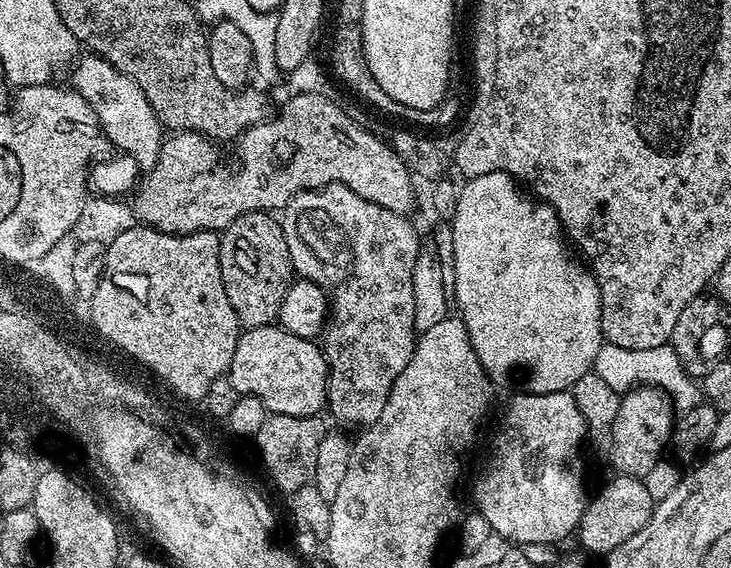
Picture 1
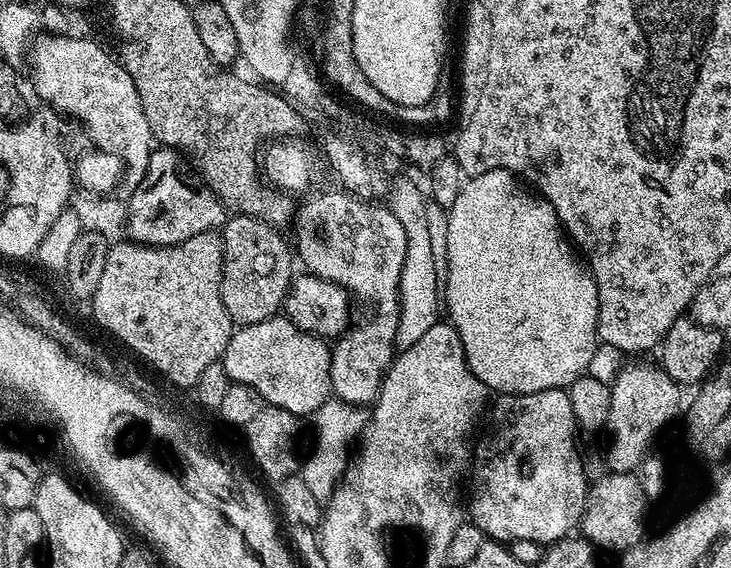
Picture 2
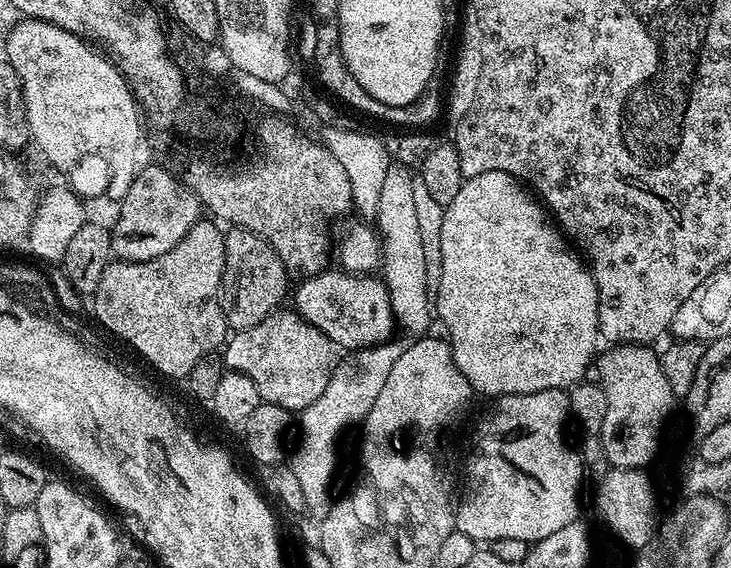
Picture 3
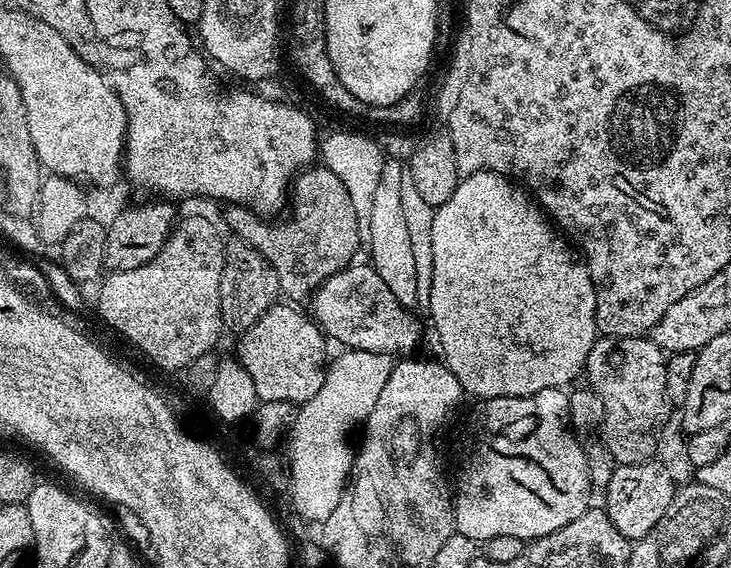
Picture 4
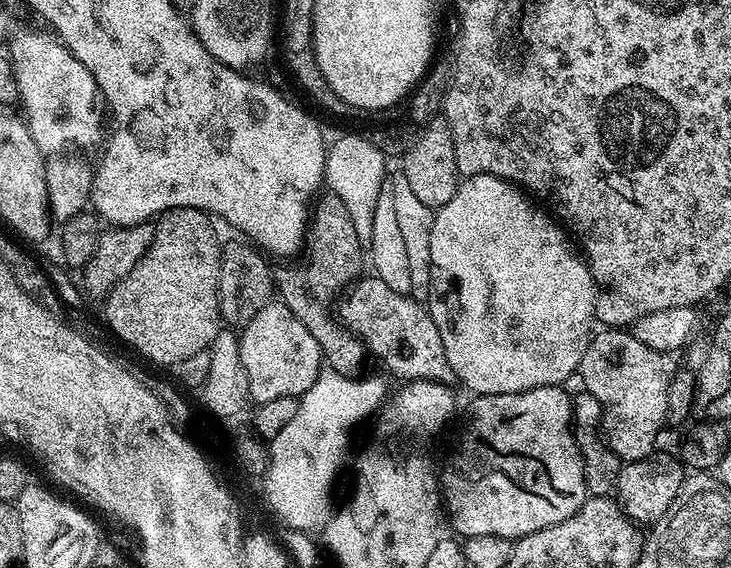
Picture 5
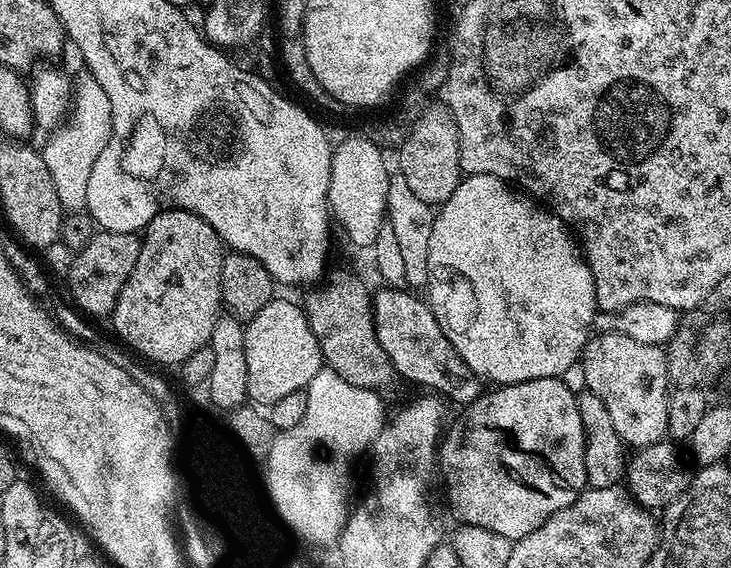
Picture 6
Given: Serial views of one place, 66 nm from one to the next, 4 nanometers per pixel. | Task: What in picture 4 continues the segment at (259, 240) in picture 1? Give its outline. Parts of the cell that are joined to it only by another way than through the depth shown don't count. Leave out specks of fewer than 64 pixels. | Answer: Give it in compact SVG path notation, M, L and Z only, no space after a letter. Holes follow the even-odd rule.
M233 239L224 249L224 265L222 266L222 282L220 283L220 313L224 319L224 328L233 328L236 334L242 334L266 310L281 299L278 274L274 274L274 266L266 262L264 255L254 250L249 244Z

